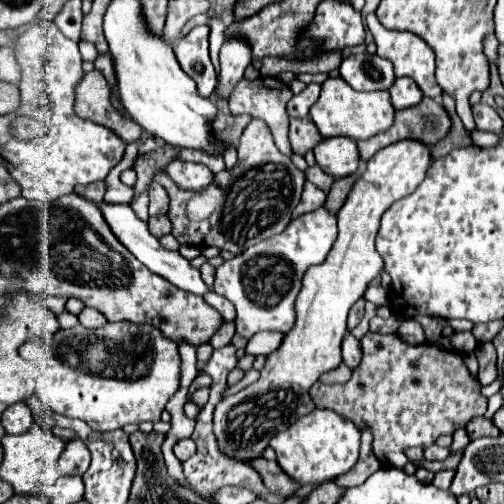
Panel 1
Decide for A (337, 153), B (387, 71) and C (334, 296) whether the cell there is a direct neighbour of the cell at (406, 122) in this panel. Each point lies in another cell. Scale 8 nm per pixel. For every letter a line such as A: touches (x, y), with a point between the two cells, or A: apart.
A: touches (358, 152)
B: apart
C: touches (400, 141)

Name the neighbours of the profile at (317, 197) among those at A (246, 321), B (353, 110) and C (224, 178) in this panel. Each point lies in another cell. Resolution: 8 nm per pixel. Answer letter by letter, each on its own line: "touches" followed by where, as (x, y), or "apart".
A: touches (308, 211)
B: apart
C: touches (298, 201)

